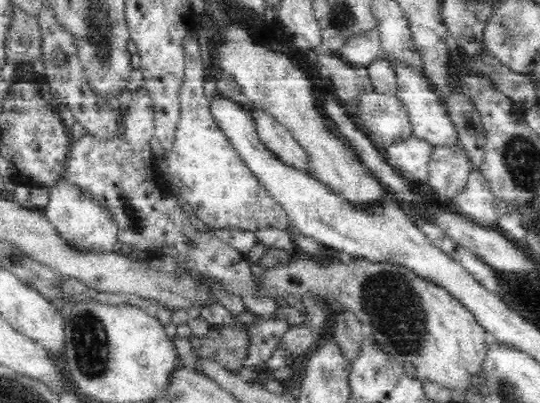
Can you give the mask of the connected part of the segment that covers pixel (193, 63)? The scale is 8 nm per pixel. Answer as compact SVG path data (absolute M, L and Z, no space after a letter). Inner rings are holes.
M194 29L189 30L181 42L186 79L180 94L181 105L173 150L167 157L172 181L180 195L192 206L193 212L210 228L253 231L258 227L272 225L286 229L288 221L283 206L266 190L232 145L204 97L205 70L197 33Z

